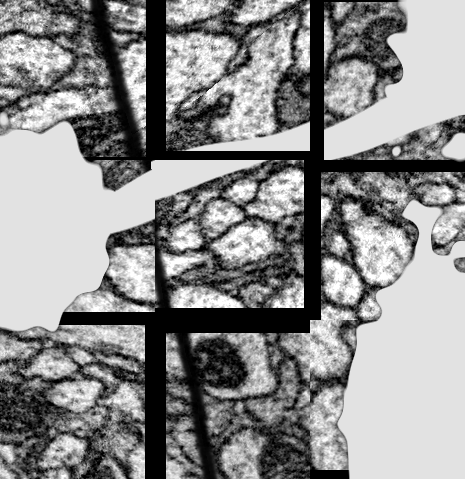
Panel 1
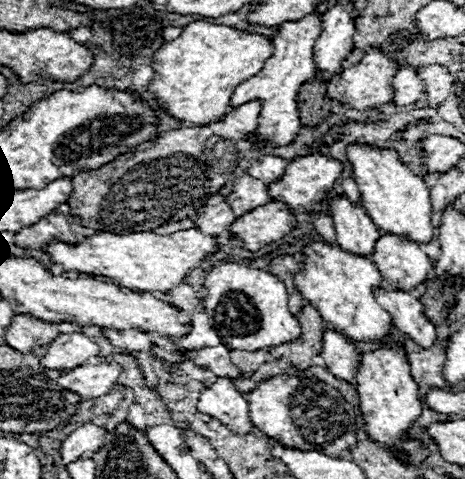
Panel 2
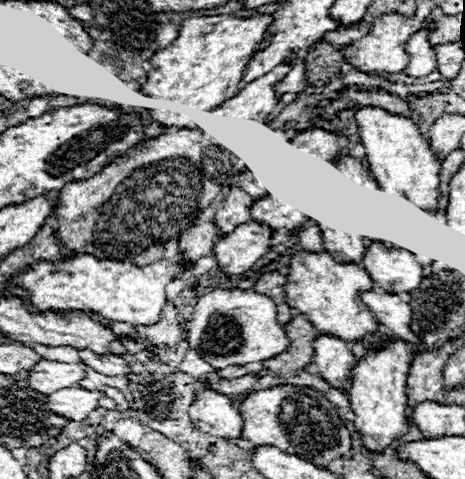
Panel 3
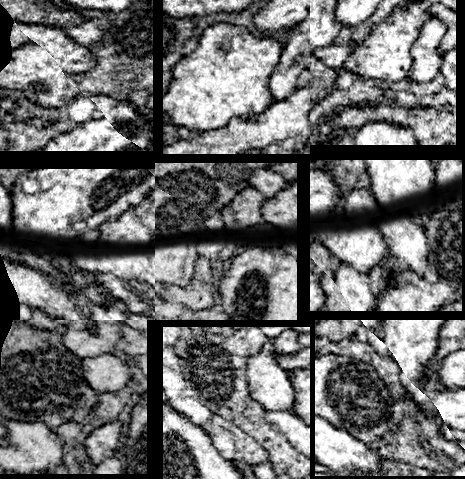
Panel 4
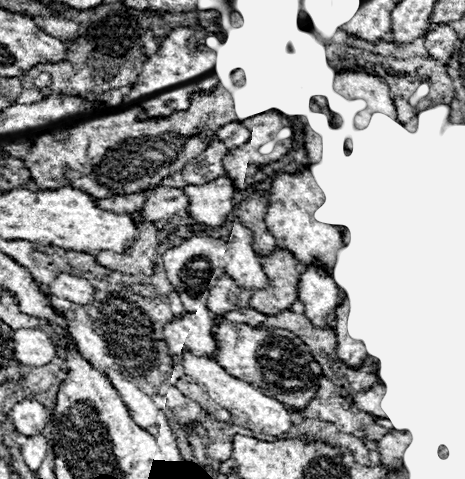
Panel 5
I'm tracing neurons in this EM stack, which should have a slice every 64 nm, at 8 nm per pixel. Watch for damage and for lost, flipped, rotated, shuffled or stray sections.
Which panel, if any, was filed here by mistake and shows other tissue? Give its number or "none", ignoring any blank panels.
none

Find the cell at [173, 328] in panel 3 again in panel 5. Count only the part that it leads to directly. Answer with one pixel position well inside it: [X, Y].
[141, 259]

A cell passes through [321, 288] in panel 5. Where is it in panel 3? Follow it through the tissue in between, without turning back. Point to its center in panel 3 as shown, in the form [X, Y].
[336, 363]

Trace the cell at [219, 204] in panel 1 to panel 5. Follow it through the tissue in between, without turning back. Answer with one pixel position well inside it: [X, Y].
[209, 165]

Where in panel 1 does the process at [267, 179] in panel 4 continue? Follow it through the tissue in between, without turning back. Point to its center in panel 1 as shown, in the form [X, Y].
[244, 192]

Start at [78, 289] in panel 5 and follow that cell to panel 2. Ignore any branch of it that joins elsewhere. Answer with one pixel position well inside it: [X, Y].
[132, 340]

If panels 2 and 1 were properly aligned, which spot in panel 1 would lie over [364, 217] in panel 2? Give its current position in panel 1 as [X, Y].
[347, 261]

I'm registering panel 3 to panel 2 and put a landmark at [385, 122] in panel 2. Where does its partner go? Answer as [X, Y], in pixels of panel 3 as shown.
[395, 96]

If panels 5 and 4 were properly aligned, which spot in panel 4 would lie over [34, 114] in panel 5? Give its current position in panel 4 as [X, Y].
[75, 145]

